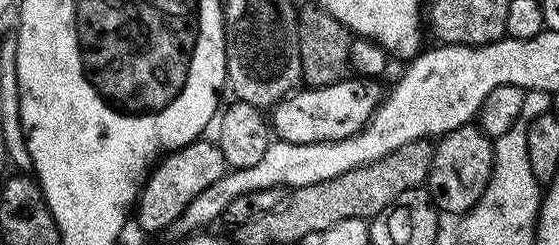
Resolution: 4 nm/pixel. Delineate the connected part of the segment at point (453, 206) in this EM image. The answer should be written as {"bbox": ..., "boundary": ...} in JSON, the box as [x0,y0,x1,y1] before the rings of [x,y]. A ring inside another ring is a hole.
{"bbox":[425,124,497,215],"boundary":[[[475,124],[450,130],[435,144],[435,151],[431,154],[431,163],[427,166],[427,183],[425,183],[425,189],[431,195],[431,203],[444,215],[467,215],[481,200],[489,184],[494,156],[497,153],[496,147],[491,147],[494,146],[492,139],[488,138]]]}

